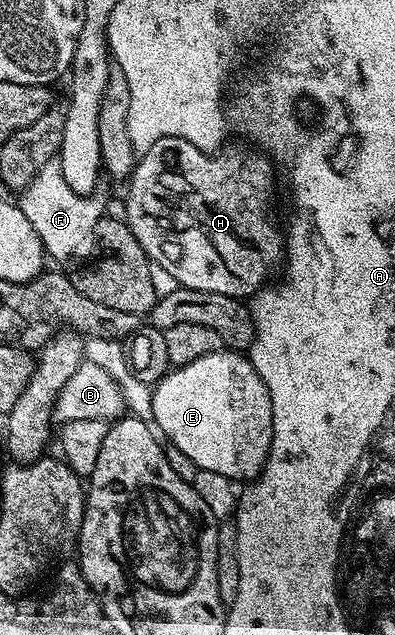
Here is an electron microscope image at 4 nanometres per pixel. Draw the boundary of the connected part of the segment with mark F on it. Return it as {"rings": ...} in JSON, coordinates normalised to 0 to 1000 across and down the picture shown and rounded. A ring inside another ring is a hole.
{"rings":[[[129,255],[99,268],[99,274],[51,304],[51,328],[86,356],[106,378],[106,387],[127,405],[165,409],[215,376],[238,370],[243,356],[261,345],[256,321],[243,307],[180,299],[159,282],[152,257]]]}

